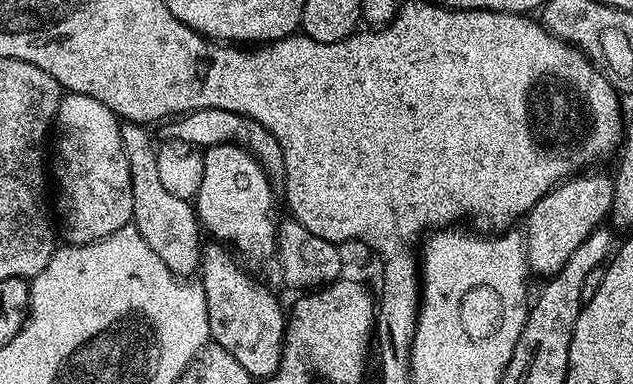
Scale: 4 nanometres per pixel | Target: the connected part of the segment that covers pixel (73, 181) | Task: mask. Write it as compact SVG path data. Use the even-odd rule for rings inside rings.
M73 93L63 94L58 106L56 135L58 131L58 187L62 192L58 195L56 211L62 214L60 231L66 234L65 242L91 243L100 241L116 229L127 226L134 218L134 202L132 201L132 177L128 157L124 157L124 145L120 141L120 119L108 105L100 105L96 97L84 97Z

